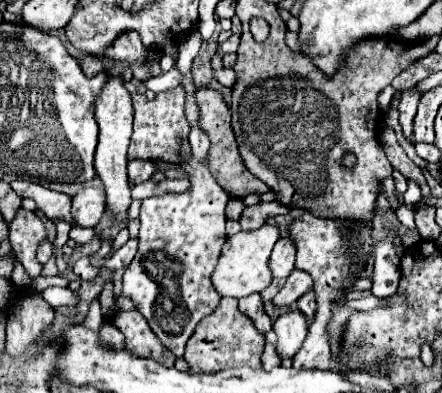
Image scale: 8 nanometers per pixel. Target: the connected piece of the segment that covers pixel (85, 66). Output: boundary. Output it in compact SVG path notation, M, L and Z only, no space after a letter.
M86 58L86 60L80 62L80 66L82 66L82 70L84 70L86 76L94 76L96 72L100 72L104 68L98 58Z

